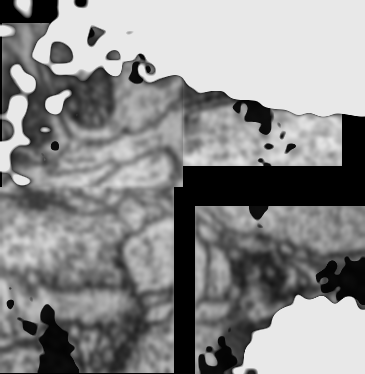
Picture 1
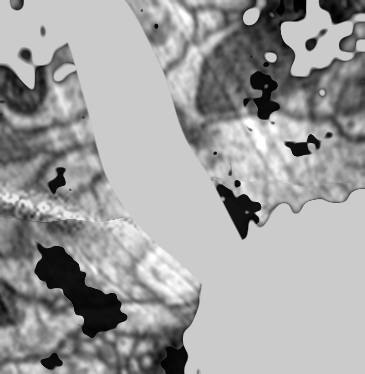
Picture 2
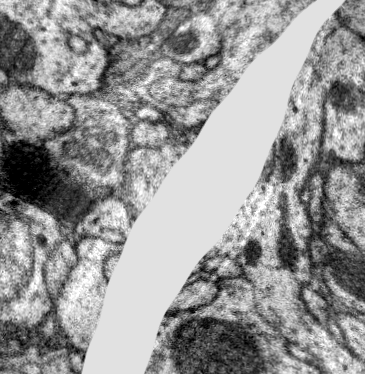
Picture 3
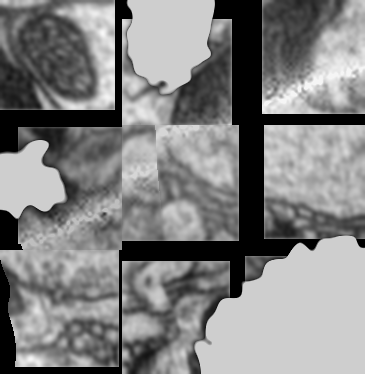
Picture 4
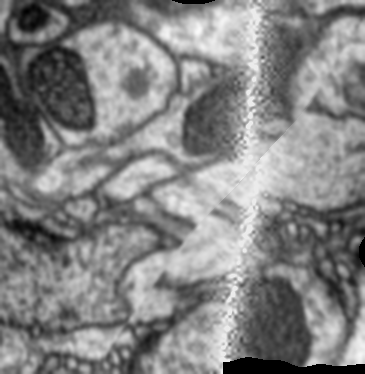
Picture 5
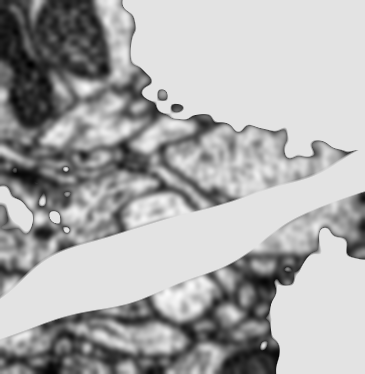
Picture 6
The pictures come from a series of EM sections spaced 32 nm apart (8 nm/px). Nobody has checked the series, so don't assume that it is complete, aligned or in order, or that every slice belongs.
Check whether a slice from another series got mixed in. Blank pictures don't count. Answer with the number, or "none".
3

